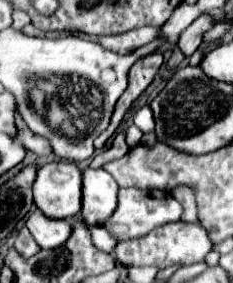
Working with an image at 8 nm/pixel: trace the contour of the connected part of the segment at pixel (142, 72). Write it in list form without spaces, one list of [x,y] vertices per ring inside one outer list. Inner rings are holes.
[[[153,55],[153,57],[145,57],[141,61],[135,61],[135,65],[129,71],[129,87],[125,89],[125,95],[121,95],[121,99],[117,101],[117,107],[115,107],[113,117],[111,117],[111,125],[97,137],[97,143],[95,143],[97,151],[103,149],[105,143],[107,143],[107,139],[115,133],[115,129],[119,127],[123,115],[131,107],[131,103],[151,85],[151,81],[157,75],[161,63],[163,63],[161,55]]]

